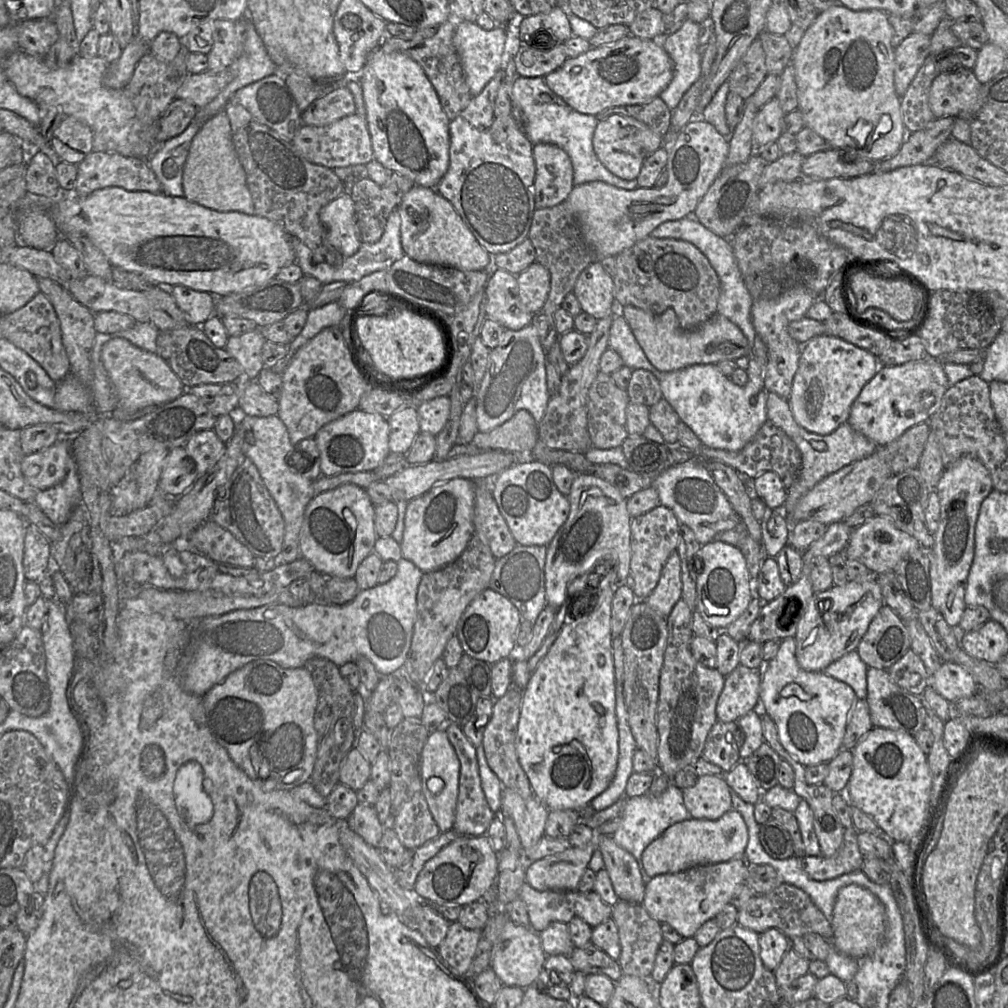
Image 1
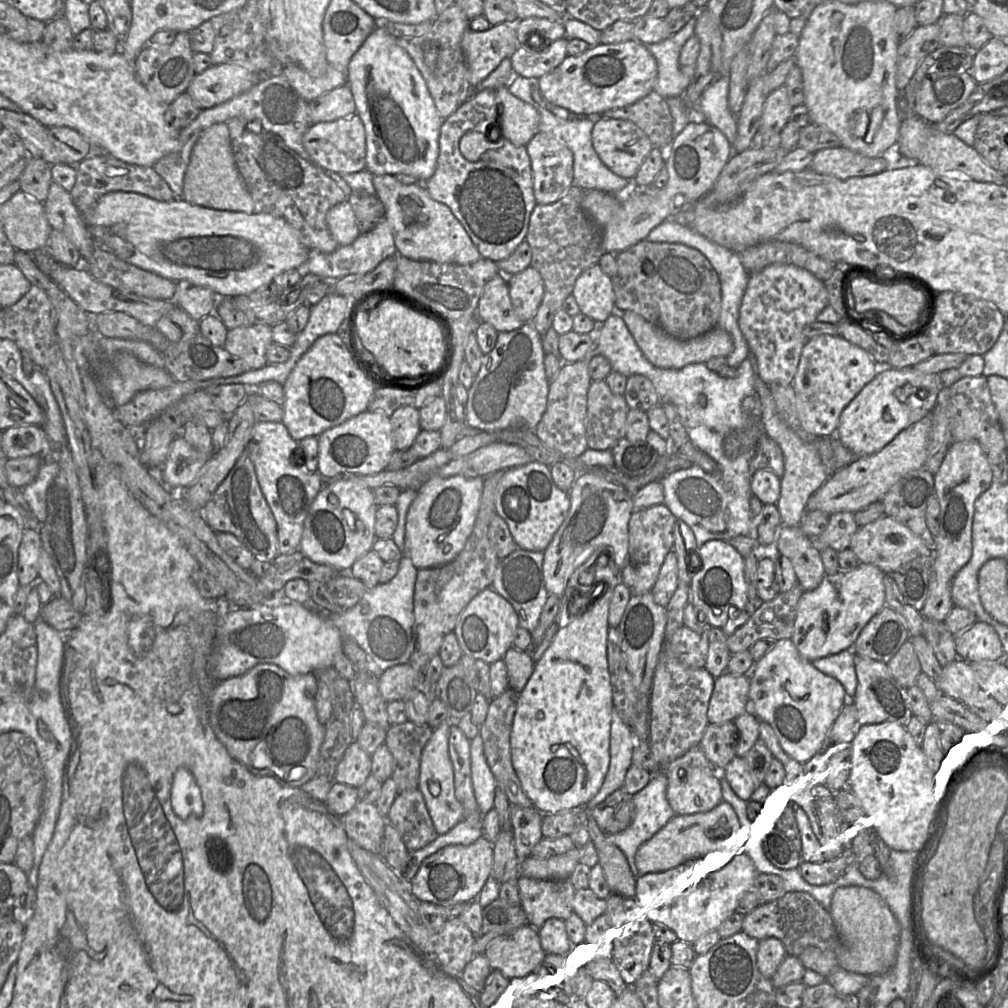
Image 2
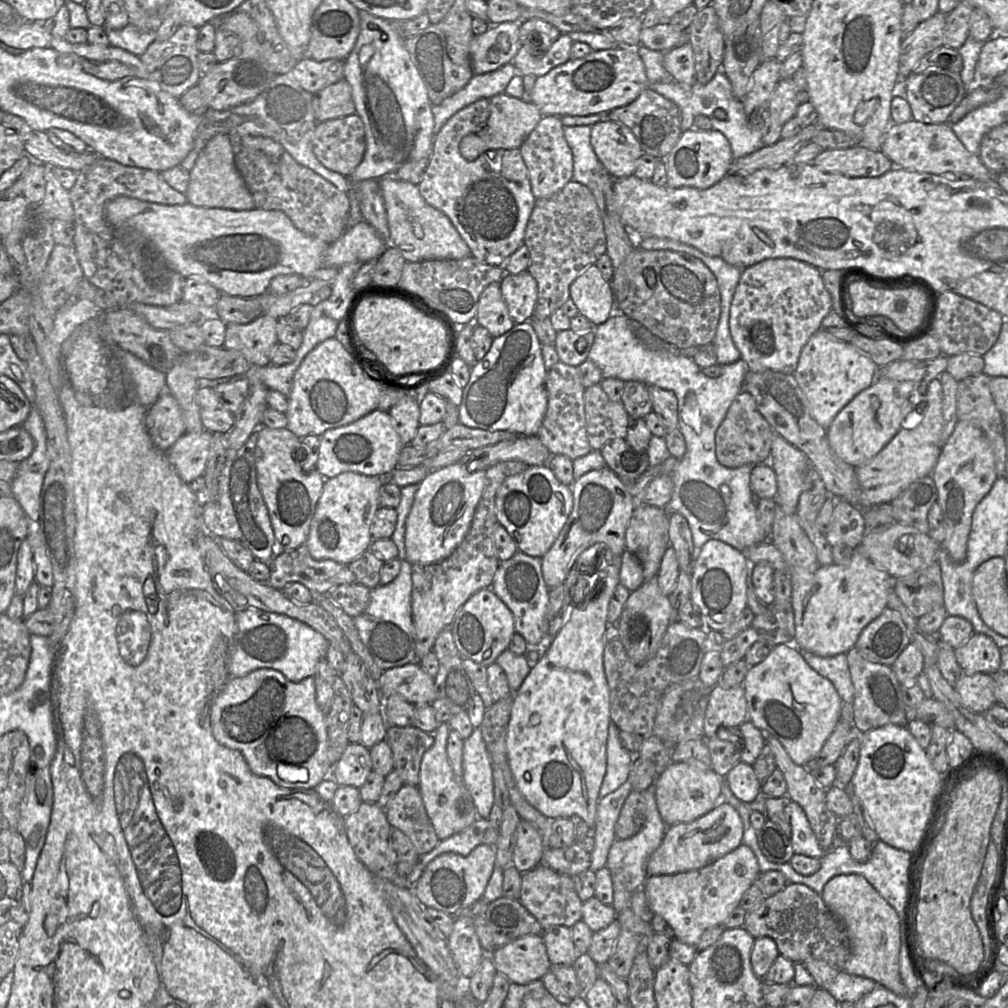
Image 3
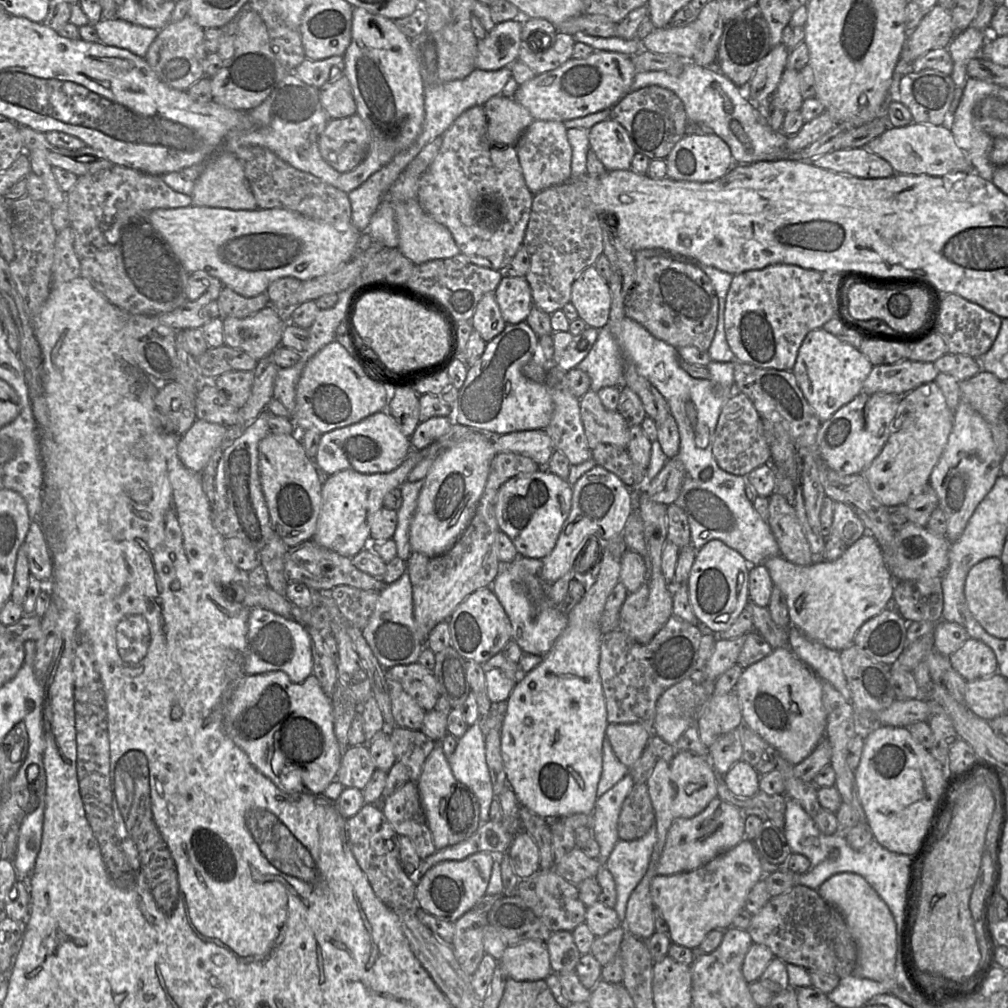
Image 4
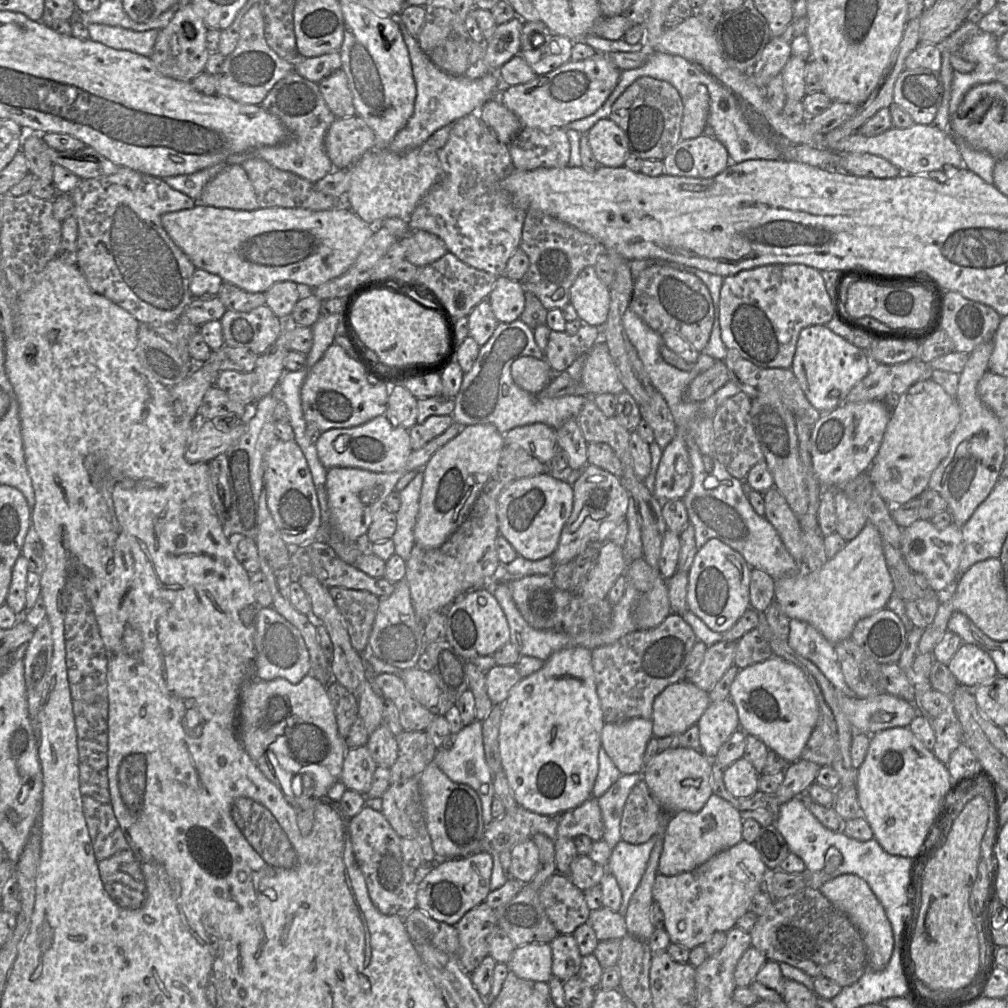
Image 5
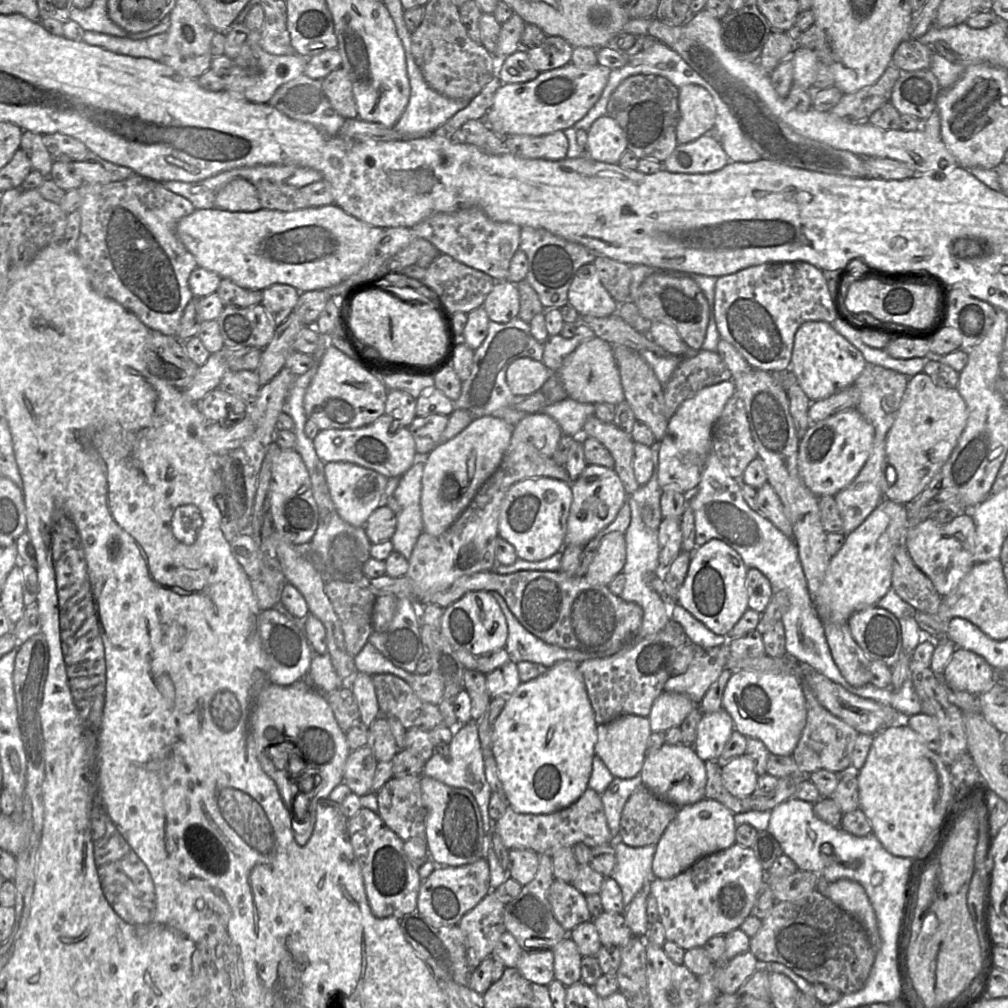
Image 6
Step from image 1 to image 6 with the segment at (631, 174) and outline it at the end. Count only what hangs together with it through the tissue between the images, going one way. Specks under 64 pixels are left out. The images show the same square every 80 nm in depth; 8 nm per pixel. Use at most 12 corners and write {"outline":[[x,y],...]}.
{"outline":[[601,116],[587,132],[590,158],[618,164],[627,150],[620,126]]}

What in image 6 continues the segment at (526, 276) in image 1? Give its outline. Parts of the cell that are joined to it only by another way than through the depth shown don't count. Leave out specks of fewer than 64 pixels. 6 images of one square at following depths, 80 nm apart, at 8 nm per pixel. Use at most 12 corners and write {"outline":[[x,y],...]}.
{"outline":[[496,281],[482,305],[489,319],[518,317],[517,285]]}

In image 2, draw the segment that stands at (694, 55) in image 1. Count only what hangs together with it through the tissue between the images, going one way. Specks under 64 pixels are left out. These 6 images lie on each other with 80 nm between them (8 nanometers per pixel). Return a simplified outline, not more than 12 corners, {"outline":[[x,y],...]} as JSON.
{"outline":[[696,17],[666,40],[646,45],[658,67],[653,89],[682,97],[692,79],[681,71],[682,47]]}

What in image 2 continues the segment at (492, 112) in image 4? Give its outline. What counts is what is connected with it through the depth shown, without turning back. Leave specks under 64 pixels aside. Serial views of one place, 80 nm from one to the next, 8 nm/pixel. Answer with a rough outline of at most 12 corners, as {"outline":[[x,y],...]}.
{"outline":[[497,89],[501,136],[526,146],[539,131],[538,110]]}

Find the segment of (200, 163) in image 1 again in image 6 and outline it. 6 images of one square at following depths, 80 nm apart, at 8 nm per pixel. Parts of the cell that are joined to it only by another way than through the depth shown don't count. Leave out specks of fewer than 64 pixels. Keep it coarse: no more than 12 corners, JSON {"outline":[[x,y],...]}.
{"outline":[[237,178],[219,190],[215,208],[255,212],[255,185]]}

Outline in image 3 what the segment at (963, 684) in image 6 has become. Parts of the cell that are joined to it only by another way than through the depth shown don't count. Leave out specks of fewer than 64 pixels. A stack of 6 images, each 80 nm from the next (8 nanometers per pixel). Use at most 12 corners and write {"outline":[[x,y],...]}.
{"outline":[[973,633],[955,648],[967,675],[995,674],[1000,649],[994,640]]}

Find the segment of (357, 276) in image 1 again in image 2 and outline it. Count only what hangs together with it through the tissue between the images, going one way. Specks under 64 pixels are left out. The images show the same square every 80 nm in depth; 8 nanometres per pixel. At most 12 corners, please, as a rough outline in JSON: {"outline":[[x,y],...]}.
{"outline":[[385,218],[352,244],[310,250],[303,271],[323,281],[365,275],[396,253]]}

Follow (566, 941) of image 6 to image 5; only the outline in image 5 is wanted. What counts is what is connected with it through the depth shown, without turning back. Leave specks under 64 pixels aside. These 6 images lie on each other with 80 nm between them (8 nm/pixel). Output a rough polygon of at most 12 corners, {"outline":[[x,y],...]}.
{"outline":[[572,934],[551,942],[552,974],[578,976],[582,955]]}

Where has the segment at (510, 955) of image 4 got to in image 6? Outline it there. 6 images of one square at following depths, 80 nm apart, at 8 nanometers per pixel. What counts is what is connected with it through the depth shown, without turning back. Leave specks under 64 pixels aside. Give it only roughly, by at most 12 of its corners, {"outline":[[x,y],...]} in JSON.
{"outline":[[524,950],[516,968],[548,986],[555,979],[553,950]]}

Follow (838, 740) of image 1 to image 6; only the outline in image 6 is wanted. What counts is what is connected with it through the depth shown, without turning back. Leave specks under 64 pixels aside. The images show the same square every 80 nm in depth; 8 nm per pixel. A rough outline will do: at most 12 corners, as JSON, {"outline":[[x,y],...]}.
{"outline":[[733,673],[736,731],[793,755],[807,721],[793,674]]}

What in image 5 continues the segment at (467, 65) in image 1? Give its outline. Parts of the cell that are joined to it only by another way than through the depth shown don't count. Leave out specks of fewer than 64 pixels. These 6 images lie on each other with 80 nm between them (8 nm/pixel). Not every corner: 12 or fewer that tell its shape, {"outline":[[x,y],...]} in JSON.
{"outline":[[524,22],[499,24],[485,42],[485,63],[497,71],[520,54]]}

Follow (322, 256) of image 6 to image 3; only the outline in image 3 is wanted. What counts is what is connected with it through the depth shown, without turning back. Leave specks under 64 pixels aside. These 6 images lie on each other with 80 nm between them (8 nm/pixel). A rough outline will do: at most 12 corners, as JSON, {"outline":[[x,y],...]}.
{"outline":[[118,196],[106,217],[184,278],[253,298],[329,246],[278,210]]}

